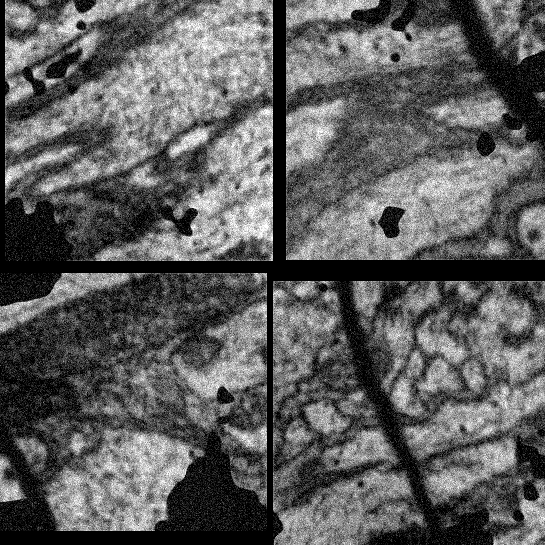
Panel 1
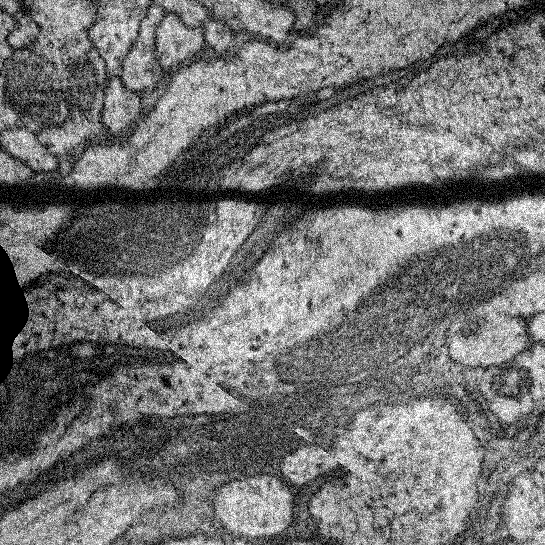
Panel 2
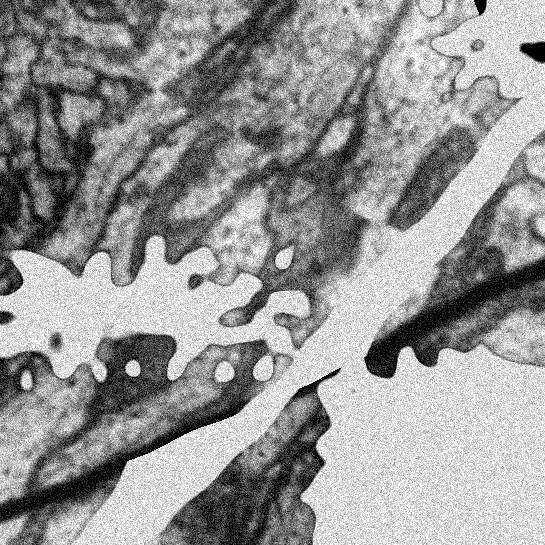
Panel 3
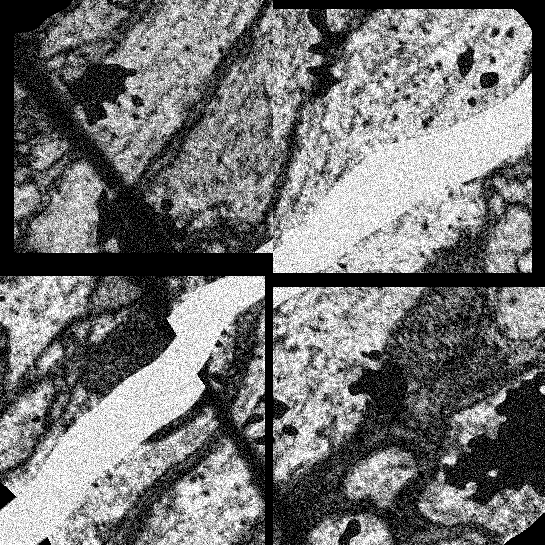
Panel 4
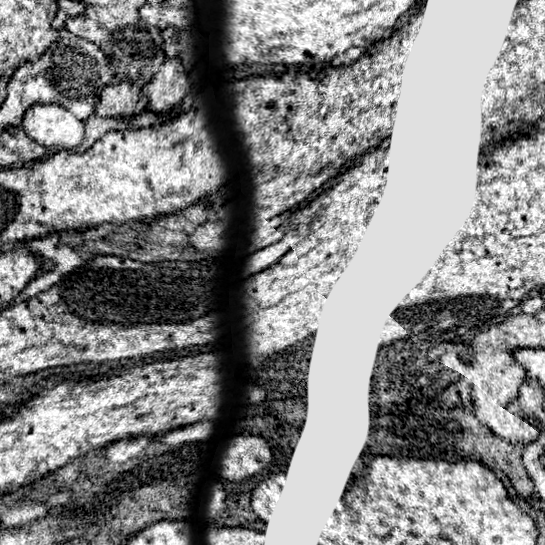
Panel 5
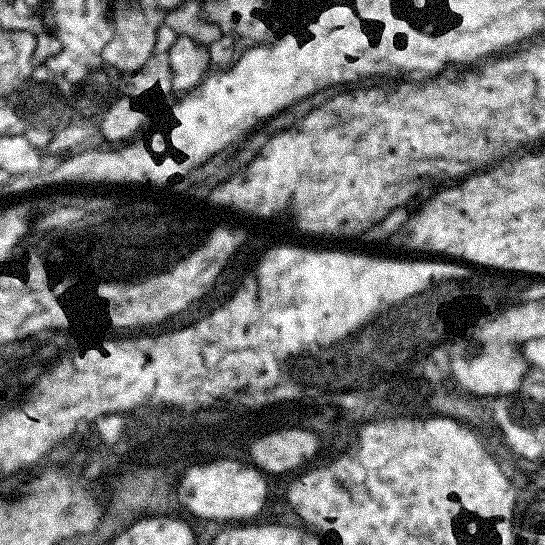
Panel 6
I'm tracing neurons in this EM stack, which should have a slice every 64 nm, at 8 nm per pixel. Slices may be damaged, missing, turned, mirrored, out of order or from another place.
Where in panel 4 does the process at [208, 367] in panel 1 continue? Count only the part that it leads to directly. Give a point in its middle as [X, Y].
[526, 308]

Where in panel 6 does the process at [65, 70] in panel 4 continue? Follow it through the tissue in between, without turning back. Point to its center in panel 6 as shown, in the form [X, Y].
[221, 52]

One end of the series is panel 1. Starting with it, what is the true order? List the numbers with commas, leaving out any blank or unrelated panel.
1, 3, 2, 6, 5, 4

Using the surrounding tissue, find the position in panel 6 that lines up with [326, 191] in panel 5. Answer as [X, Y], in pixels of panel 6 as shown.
[394, 223]

